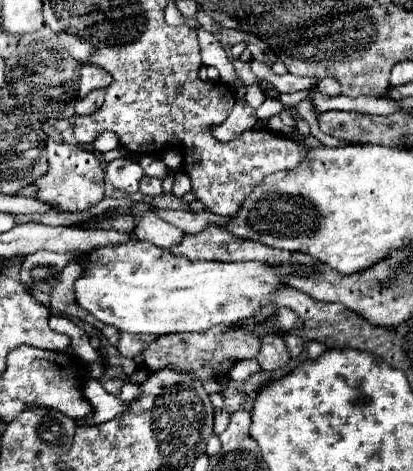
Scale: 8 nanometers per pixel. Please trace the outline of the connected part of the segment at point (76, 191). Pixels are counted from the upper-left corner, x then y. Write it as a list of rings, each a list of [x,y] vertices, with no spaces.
[[[56,140],[46,142],[50,170],[34,184],[38,186],[38,198],[56,206],[56,210],[84,212],[104,198],[104,170],[94,152],[88,152],[76,144],[60,144]]]

